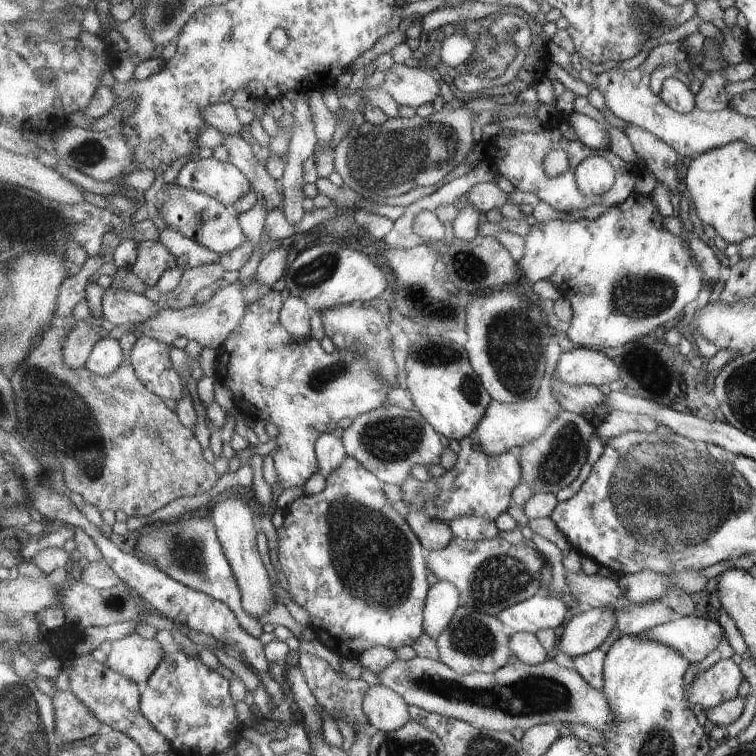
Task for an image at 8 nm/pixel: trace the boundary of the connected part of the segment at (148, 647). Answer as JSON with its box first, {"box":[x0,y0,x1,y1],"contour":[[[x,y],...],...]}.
{"box":[104,632,167,692],"contour":[[[134,632],[111,641],[111,650],[104,665],[137,682],[143,692],[167,650],[159,640],[141,638]]]}

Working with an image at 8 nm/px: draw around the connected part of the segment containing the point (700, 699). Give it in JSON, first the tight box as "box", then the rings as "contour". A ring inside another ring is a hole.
{"box":[685,658,744,709],"contour":[[[722,658],[707,670],[698,672],[685,696],[691,704],[701,704],[703,709],[713,708],[739,698],[739,686],[744,679],[740,664]]]}

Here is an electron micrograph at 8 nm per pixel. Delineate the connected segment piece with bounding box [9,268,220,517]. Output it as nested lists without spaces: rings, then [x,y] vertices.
[[[83,268],[65,278],[53,326],[44,332],[42,341],[27,358],[10,371],[19,414],[19,439],[37,455],[63,470],[65,484],[79,502],[95,506],[101,512],[122,510],[128,517],[149,516],[174,500],[209,492],[220,477],[215,466],[205,460],[203,446],[197,442],[193,430],[185,428],[177,412],[171,411],[165,400],[153,394],[137,376],[131,361],[131,352],[139,337],[135,332],[128,332],[120,338],[125,364],[109,376],[97,375],[86,367],[75,370],[65,362],[64,344],[75,322],[73,310],[85,300],[85,288],[91,275],[93,272],[89,268]]]

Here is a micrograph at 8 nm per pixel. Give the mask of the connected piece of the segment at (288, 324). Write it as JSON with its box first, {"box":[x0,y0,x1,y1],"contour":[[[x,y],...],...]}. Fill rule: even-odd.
{"box":[280,296,313,340],"contour":[[[289,296],[284,301],[283,310],[280,314],[280,322],[285,325],[285,330],[289,330],[295,338],[299,340],[309,340],[311,330],[311,315],[313,310],[309,304],[296,296]]]}

